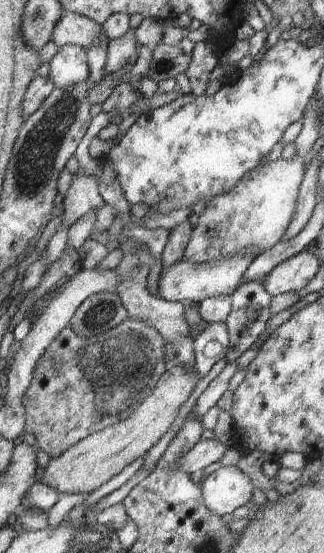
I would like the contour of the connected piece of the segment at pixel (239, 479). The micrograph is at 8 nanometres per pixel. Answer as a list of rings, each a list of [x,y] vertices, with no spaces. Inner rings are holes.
[[[222,465],[200,487],[205,506],[222,517],[251,502],[254,489],[249,476],[235,465]]]

